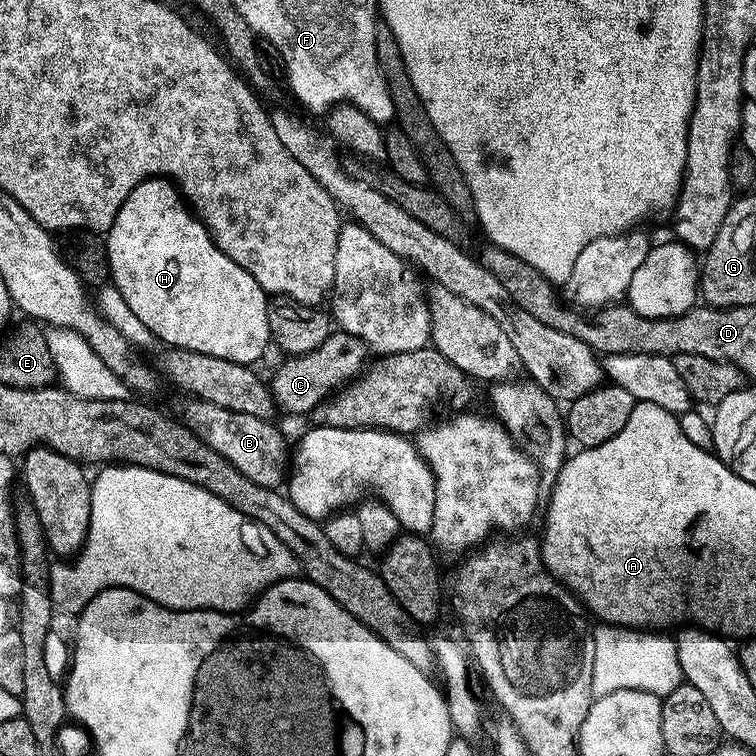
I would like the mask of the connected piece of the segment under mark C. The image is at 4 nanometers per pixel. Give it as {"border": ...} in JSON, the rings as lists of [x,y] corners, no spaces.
{"border":[[[333,330],[328,333],[326,342],[322,342],[322,346],[318,346],[314,350],[310,350],[301,356],[294,356],[285,359],[279,368],[275,369],[273,380],[270,380],[272,390],[272,398],[276,401],[277,409],[281,413],[289,412],[292,416],[304,416],[315,413],[318,405],[323,404],[325,400],[336,395],[346,384],[351,384],[361,372],[364,371],[369,363],[368,355],[370,349],[363,340],[360,340],[354,334],[343,330]]]}

